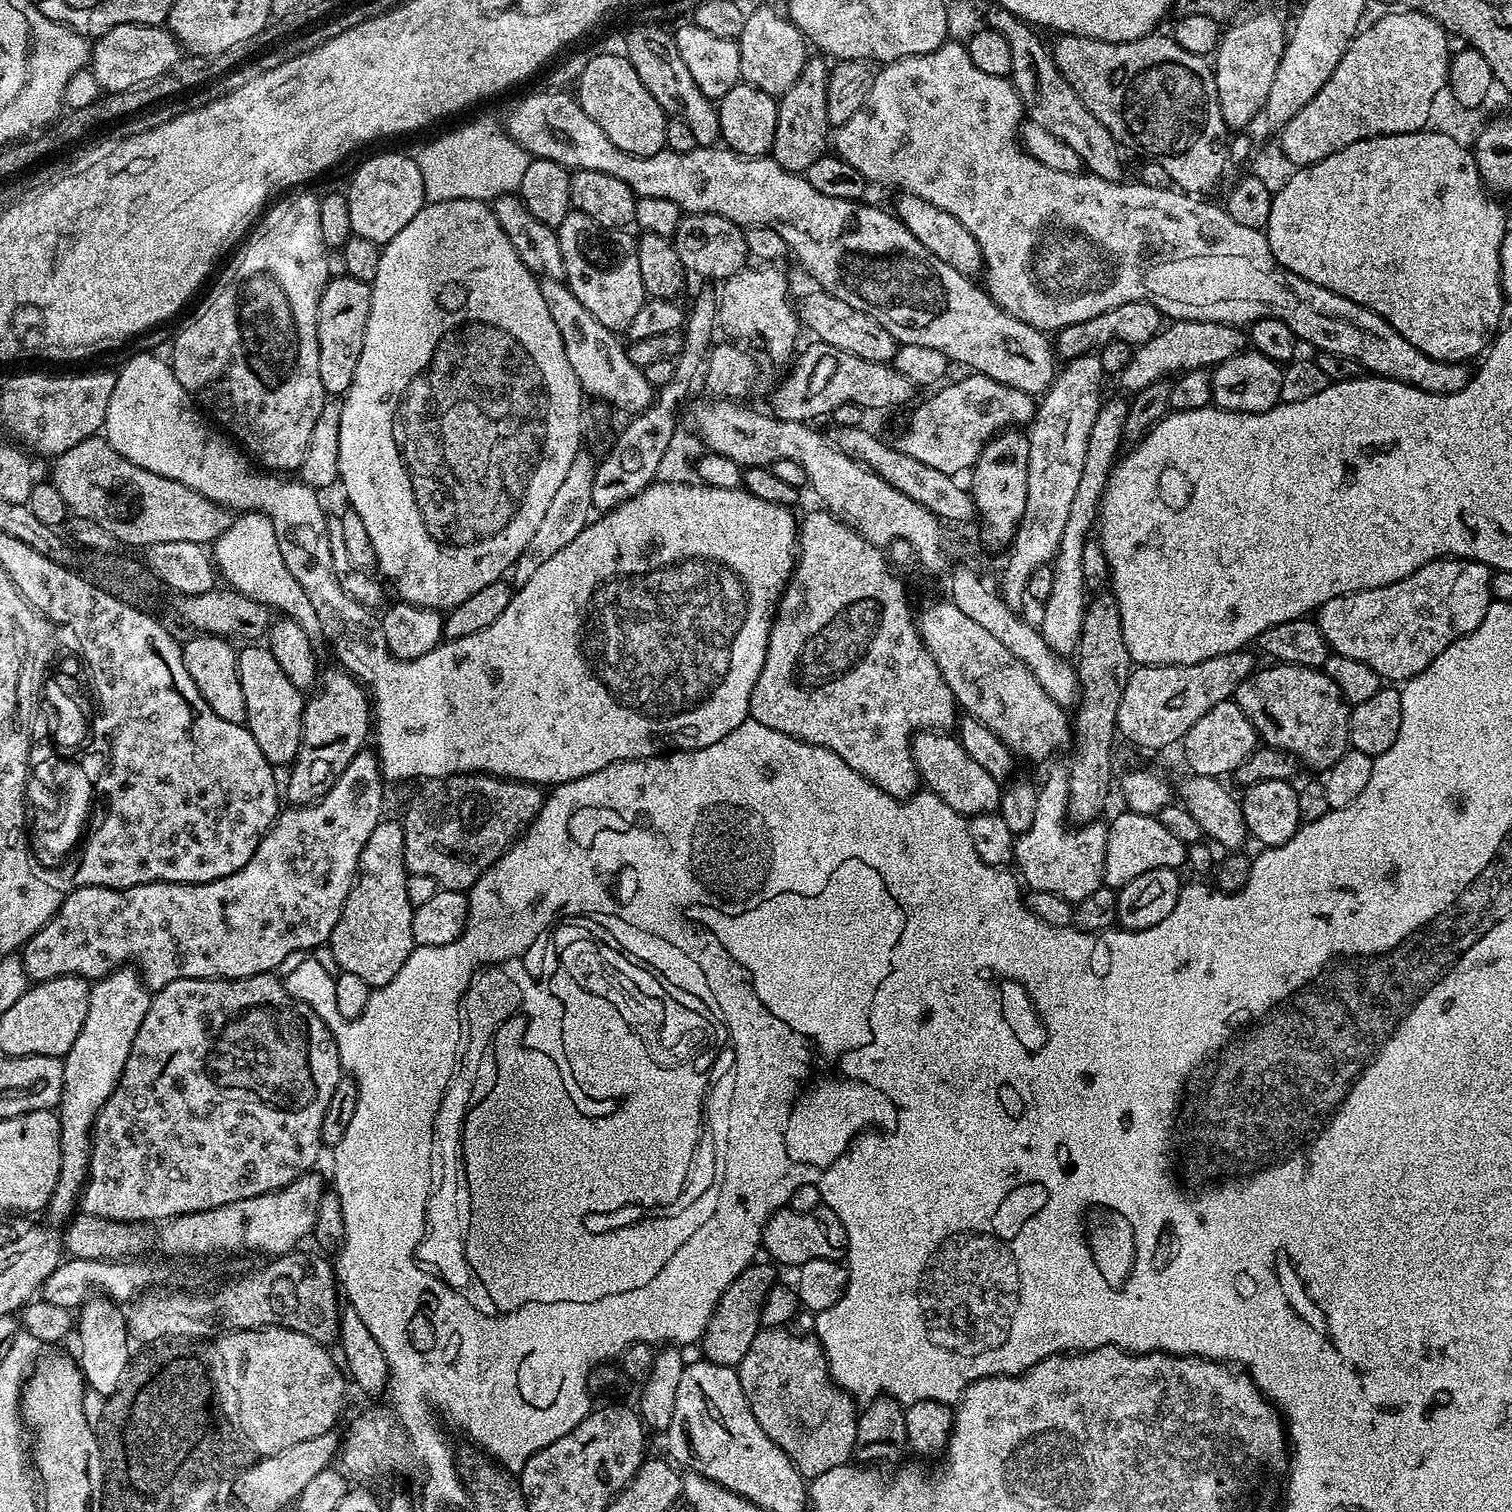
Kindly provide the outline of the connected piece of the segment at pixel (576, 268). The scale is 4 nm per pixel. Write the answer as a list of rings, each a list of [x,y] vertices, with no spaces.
[[[575,210],[568,211],[555,230],[564,263],[562,276],[574,298],[578,298],[602,326],[627,329],[646,299],[642,270],[638,270],[637,237],[623,228],[598,226],[594,218],[586,218],[586,214]]]

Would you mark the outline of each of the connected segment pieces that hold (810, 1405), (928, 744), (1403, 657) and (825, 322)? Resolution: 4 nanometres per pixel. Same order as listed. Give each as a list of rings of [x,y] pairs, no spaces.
[[[787,1327],[765,1328],[754,1338],[754,1342],[750,1342],[750,1350],[746,1350],[746,1358],[742,1358],[742,1362],[738,1366],[740,1381],[742,1382],[742,1390],[746,1394],[746,1402],[750,1406],[750,1410],[754,1414],[754,1418],[758,1418],[758,1426],[762,1426],[762,1430],[766,1430],[766,1438],[770,1438],[770,1442],[774,1442],[785,1452],[787,1456],[796,1463],[796,1469],[799,1470],[801,1476],[811,1478],[818,1474],[826,1474],[826,1470],[834,1470],[834,1466],[842,1466],[849,1463],[853,1459],[856,1450],[856,1418],[858,1415],[858,1404],[853,1397],[849,1396],[839,1384],[833,1380],[828,1373],[828,1360],[824,1357],[824,1348],[819,1340],[808,1336],[795,1336],[792,1332],[787,1332]]]
[[[944,730],[917,732],[912,737],[912,757],[916,769],[920,771],[920,779],[927,791],[933,792],[950,810],[962,817],[971,818],[983,812],[994,812],[999,809],[1002,795],[1001,781],[990,778],[970,754],[960,745],[955,735]]]
[[[1432,560],[1413,576],[1402,578],[1390,586],[1330,598],[1330,602],[1318,609],[1314,619],[1324,641],[1335,655],[1366,662],[1366,666],[1370,666],[1370,670],[1374,670],[1385,681],[1407,682],[1422,674],[1422,670],[1426,670],[1426,666],[1430,666],[1430,662],[1434,662],[1434,658],[1438,658],[1446,646],[1470,634],[1480,625],[1482,618],[1486,618],[1486,610],[1493,601],[1492,573],[1493,569],[1477,560]]]
[[[815,290],[808,292],[798,300],[798,319],[805,329],[813,332],[815,339],[821,344],[838,346],[838,350],[846,350],[850,354],[858,354],[858,358],[866,358],[866,362],[887,364],[895,361],[898,341],[894,334],[878,318],[850,306],[850,302],[842,302],[842,298],[832,296],[829,292]]]

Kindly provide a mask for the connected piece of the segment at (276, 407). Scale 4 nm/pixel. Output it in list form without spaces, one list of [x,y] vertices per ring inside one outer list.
[[[308,190],[280,198],[285,200],[277,199],[257,219],[239,249],[241,252],[221,270],[216,281],[211,281],[212,289],[203,293],[204,301],[177,330],[170,355],[172,373],[182,382],[189,397],[193,401],[201,400],[212,411],[211,419],[225,433],[235,437],[257,461],[260,459],[265,469],[280,474],[292,474],[299,469],[314,431],[314,422],[326,401],[318,374],[316,323],[320,295],[330,279],[329,253],[322,240],[321,197],[304,191]]]

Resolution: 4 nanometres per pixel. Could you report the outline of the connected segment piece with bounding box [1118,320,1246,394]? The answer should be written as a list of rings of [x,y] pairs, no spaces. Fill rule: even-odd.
[[[1177,320],[1161,327],[1158,335],[1150,342],[1139,345],[1133,351],[1132,360],[1122,370],[1118,383],[1125,388],[1125,393],[1135,394],[1150,386],[1156,380],[1175,377],[1181,372],[1195,368],[1215,369],[1217,364],[1234,358],[1245,351],[1246,336],[1235,324],[1219,324],[1209,320]]]

